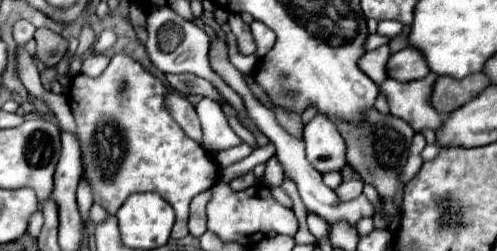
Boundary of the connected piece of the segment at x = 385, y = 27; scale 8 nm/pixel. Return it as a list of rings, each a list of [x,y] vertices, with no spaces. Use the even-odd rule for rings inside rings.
[[[381,21],[377,29],[377,33],[387,35],[387,37],[397,37],[401,31],[403,31],[403,23],[399,21]]]

